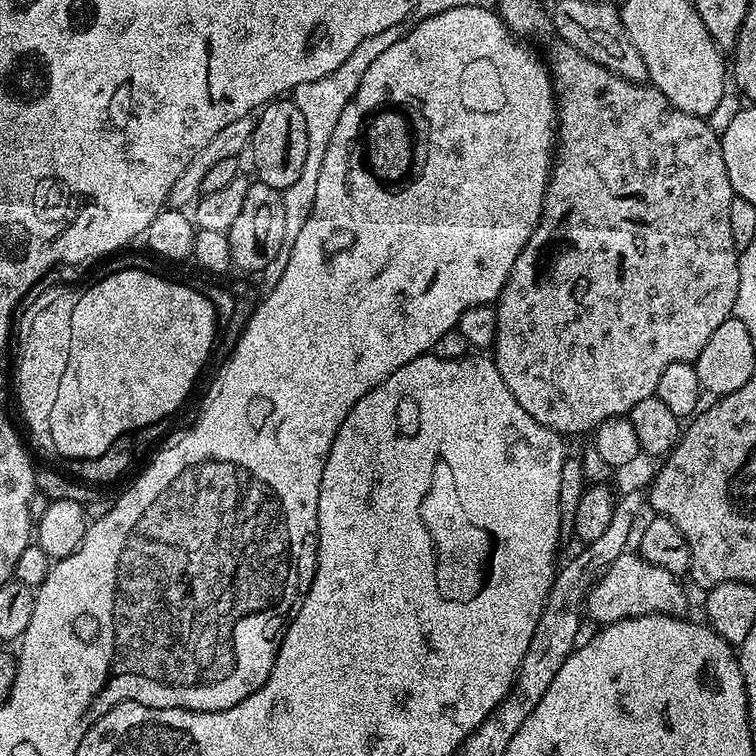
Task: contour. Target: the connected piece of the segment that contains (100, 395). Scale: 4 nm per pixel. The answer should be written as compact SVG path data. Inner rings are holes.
M124 268L97 284L87 285L83 289L84 300L80 300L80 308L76 308L76 316L72 316L72 332L76 332L76 340L72 340L72 364L68 364L68 376L64 376L64 384L60 384L60 400L56 400L56 412L52 412L51 447L57 448L72 462L93 460L98 454L106 454L110 446L120 436L135 434L151 424L160 424L163 416L176 412L180 403L188 396L188 391L196 384L208 355L212 352L212 343L216 340L216 308L196 288L188 284L175 284L172 280L159 280L152 272L143 272L140 268Z

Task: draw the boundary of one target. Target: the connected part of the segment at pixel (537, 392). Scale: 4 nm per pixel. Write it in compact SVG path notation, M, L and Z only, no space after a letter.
M557 39L548 48L546 63L552 78L552 91L556 97L558 127L554 145L552 172L548 175L548 189L544 195L544 209L534 234L526 242L522 254L514 262L500 299L495 301L496 336L494 363L502 382L510 386L510 394L542 426L565 437L576 436L579 432L591 433L606 418L627 416L628 411L642 398L656 395L658 378L666 366L674 362L695 362L702 354L702 346L710 342L710 334L722 326L736 311L740 258L730 238L730 202L733 198L730 174L726 174L726 162L722 159L722 146L717 129L708 125L703 116L686 114L678 110L651 84L635 84L615 76L606 66L586 58L574 46Z

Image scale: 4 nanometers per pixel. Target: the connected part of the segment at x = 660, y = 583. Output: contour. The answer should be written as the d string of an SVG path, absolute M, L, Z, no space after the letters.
M625 551L618 558L614 558L614 562L600 575L600 579L590 590L586 601L587 619L589 616L596 623L596 626L603 626L650 614L683 617L687 613L684 611L688 608L688 596L684 593L684 588L680 583L678 577L670 574L670 570L662 570L662 566L654 566L635 551Z

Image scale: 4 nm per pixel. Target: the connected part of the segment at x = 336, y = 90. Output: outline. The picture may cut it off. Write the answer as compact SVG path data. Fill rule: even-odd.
M407 23L390 26L390 30L382 30L382 34L374 34L371 38L366 38L330 74L322 78L314 78L314 82L302 82L294 93L294 99L298 106L298 111L302 114L302 119L306 122L306 163L302 166L302 174L298 174L292 188L283 189L282 211L284 211L284 221L286 234L282 238L282 250L279 254L281 261L290 258L290 250L294 250L294 242L298 238L298 233L302 231L302 226L306 226L306 218L314 210L314 190L318 190L318 174L322 174L322 158L326 158L326 146L330 146L330 137L334 135L334 130L338 127L338 117L342 115L342 110L346 110L346 102L354 98L358 86L362 86L362 77L366 70L370 70L370 62L376 61L382 53L394 46L398 38L402 38L408 33Z

